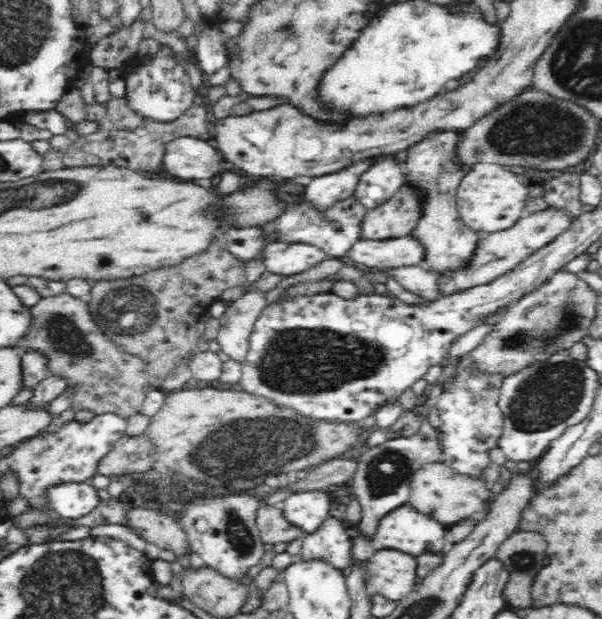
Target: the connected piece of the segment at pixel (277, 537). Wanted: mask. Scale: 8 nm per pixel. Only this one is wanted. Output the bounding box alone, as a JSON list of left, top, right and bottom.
[255,501,306,544]

